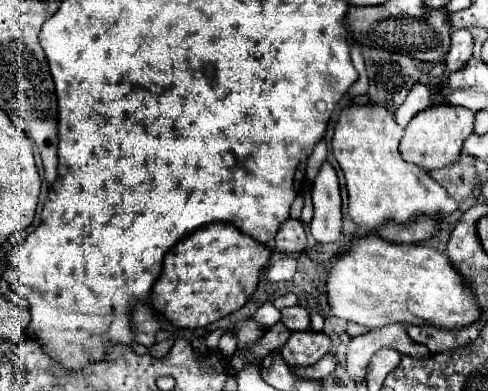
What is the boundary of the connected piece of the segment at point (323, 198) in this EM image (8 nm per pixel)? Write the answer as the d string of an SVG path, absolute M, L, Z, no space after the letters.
M323 162L313 182L315 214L309 224L313 238L319 244L335 242L341 234L341 192L337 172L329 162Z

